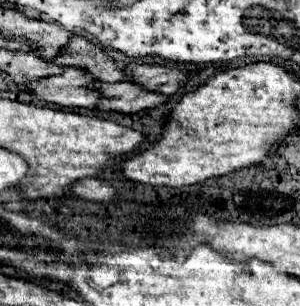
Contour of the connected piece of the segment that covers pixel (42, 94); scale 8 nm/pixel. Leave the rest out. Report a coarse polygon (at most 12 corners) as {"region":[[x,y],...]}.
{"region":[[66,67],[60,75],[28,81],[44,103],[92,109],[94,79]]}

